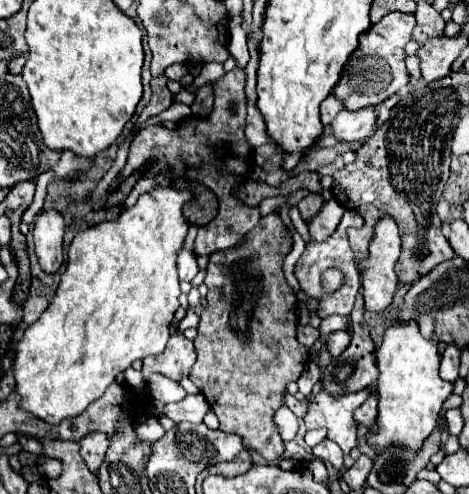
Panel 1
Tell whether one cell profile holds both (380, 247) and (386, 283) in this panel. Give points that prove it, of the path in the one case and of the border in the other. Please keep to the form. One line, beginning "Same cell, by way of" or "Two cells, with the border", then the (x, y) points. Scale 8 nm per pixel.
Same cell, by way of (382, 279)

